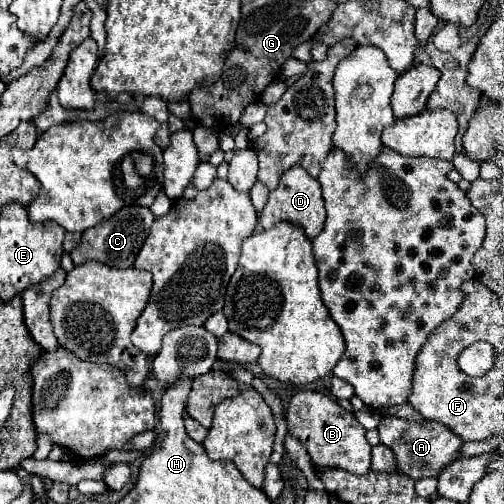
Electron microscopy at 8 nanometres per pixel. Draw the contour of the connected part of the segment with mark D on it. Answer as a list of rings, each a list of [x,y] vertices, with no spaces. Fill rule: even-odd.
[[[292,167],[292,169],[288,169],[288,173],[284,173],[284,177],[280,179],[280,185],[270,193],[268,205],[260,213],[258,221],[260,221],[262,229],[270,229],[280,221],[288,221],[288,223],[294,223],[294,225],[302,227],[308,239],[314,239],[324,227],[326,213],[324,213],[322,203],[324,203],[324,199],[322,199],[320,183],[316,179],[308,177],[308,173],[304,173],[304,169]]]

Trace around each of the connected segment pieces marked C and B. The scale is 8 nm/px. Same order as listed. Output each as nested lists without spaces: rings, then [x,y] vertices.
[[[124,207],[118,213],[114,213],[108,221],[104,221],[102,225],[96,225],[84,231],[82,241],[70,251],[70,257],[74,265],[82,265],[86,261],[100,261],[108,267],[128,269],[134,265],[134,259],[150,233],[152,221],[154,221],[154,215],[150,213],[148,207]]]
[[[300,391],[290,399],[290,407],[286,413],[288,435],[296,437],[316,467],[344,469],[354,475],[364,475],[370,471],[370,443],[366,441],[366,429],[356,421],[352,413],[342,409],[328,395],[318,391]]]

